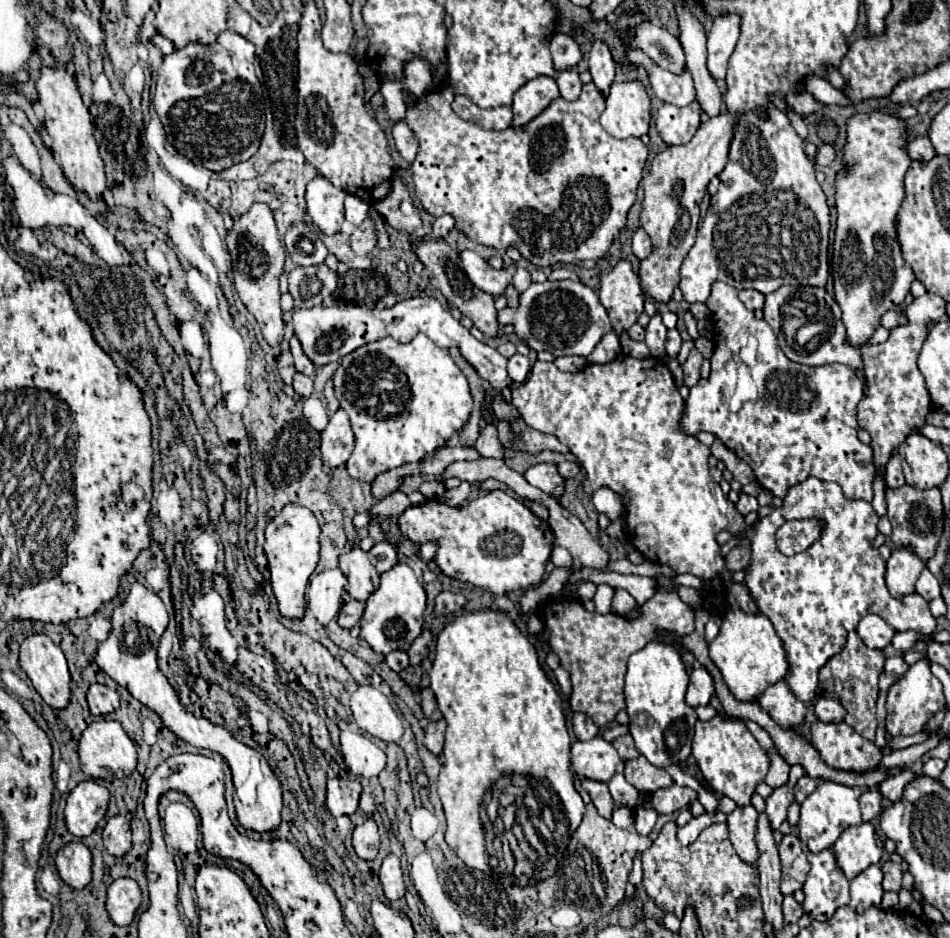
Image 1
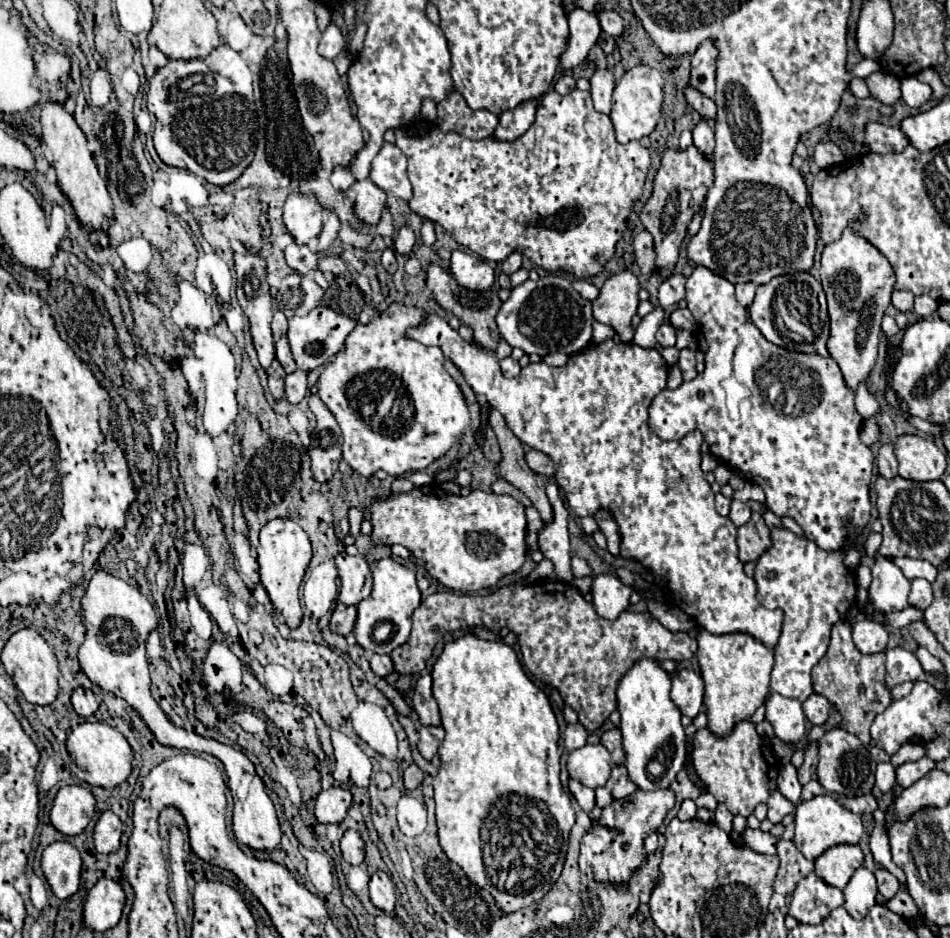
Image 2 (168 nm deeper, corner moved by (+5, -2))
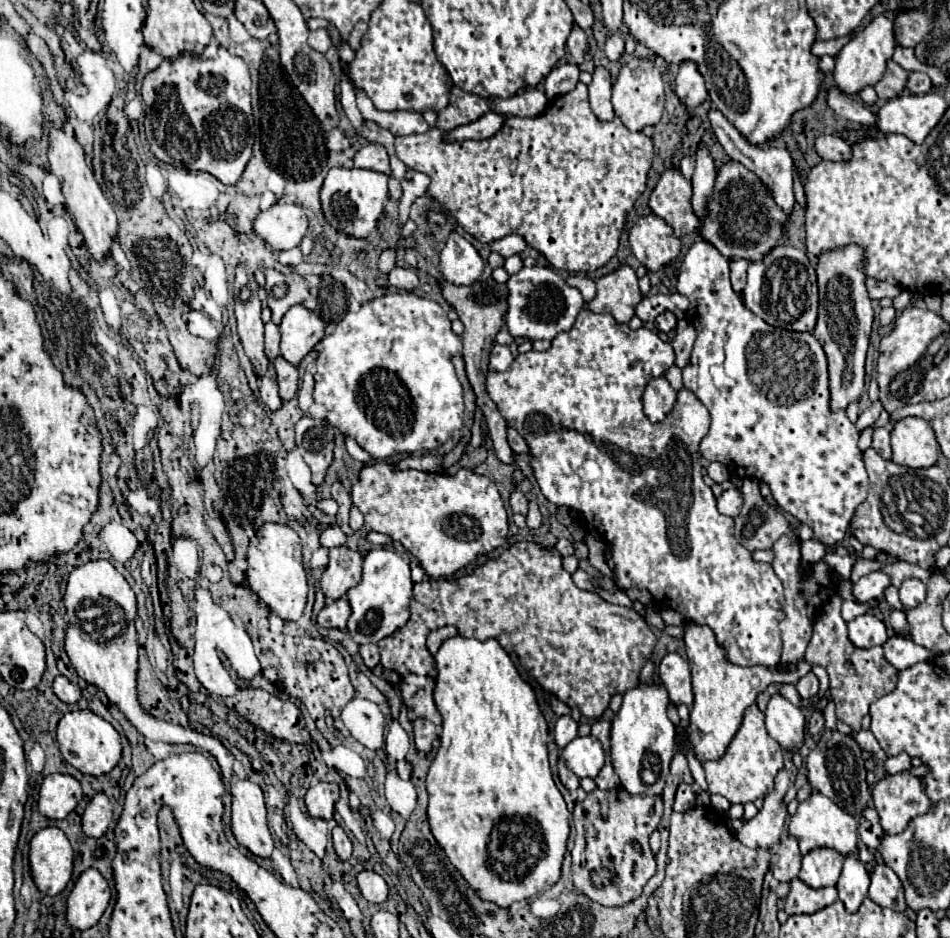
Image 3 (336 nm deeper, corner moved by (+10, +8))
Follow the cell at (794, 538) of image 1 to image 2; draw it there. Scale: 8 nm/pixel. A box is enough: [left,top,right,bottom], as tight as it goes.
[649,266,873,552]

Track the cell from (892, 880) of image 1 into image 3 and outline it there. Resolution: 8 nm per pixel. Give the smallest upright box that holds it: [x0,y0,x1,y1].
[868,864,906,912]

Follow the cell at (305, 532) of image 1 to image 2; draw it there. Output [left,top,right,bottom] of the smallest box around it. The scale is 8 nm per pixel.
[257,520,311,628]

